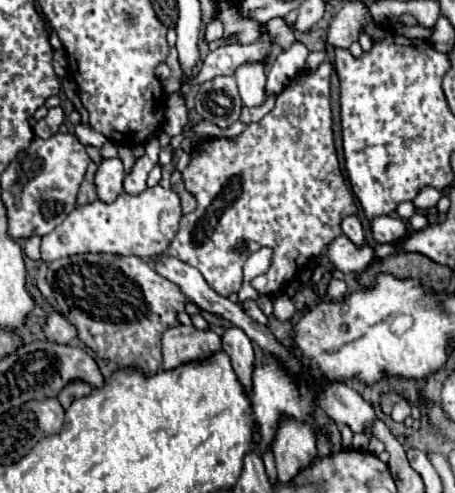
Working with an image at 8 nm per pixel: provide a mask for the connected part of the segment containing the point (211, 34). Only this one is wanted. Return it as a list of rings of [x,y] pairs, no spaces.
[[[212,20],[212,22],[206,26],[206,32],[204,32],[204,42],[206,42],[206,44],[210,44],[210,42],[218,40],[218,38],[222,36],[222,32],[224,32],[224,28],[222,28],[220,20]]]

